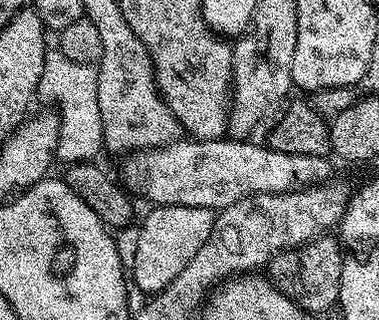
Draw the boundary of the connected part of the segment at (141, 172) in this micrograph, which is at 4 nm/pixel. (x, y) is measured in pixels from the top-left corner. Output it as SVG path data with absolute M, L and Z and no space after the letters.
M179 139L157 149L140 149L125 158L120 181L131 194L147 197L151 206L175 205L176 207L204 207L220 210L245 197L257 193L288 193L307 185L320 185L331 180L329 160L312 155L288 155L272 151L266 145L255 145L250 139L223 139L196 141Z

